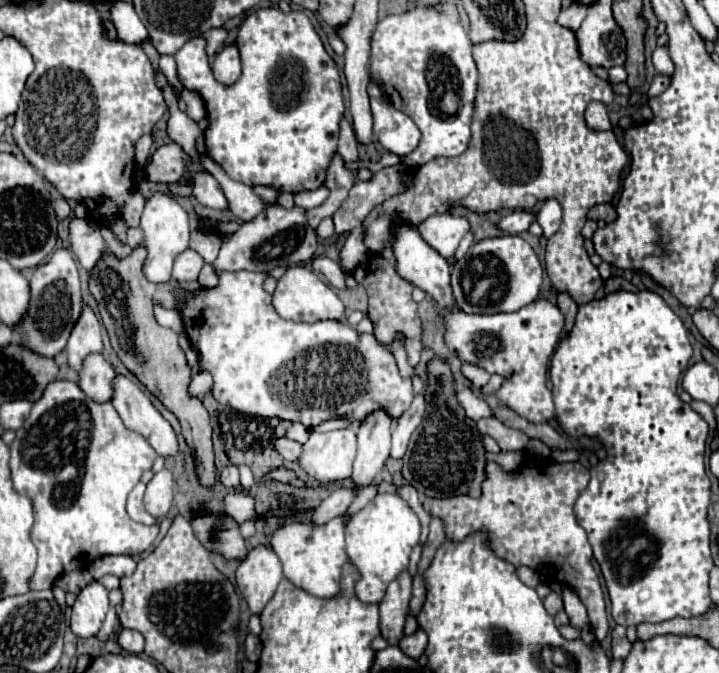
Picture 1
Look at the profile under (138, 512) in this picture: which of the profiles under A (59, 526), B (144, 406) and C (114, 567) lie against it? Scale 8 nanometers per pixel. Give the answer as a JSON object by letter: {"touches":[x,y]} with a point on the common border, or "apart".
{"A":{"touches":[127,511]},"B":"apart","C":"apart"}

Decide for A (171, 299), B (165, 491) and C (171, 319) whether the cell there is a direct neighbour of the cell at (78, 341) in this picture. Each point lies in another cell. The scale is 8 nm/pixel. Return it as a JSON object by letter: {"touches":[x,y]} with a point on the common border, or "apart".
{"A":{"touches":[102,325]},"B":"apart","C":"apart"}

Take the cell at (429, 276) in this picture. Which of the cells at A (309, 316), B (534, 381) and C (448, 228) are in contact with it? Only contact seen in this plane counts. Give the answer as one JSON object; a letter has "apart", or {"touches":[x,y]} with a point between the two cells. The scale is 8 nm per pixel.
{"A":"apart","B":{"touches":[450,310]},"C":{"touches":[430,246]}}

